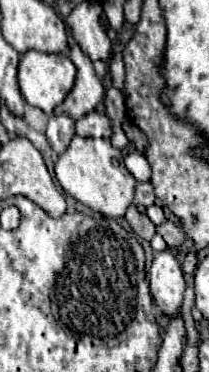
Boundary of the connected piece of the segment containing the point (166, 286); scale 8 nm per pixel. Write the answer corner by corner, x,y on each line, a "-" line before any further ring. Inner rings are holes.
167,249
155,253
149,269
149,285
155,305
161,309
163,315
173,317
183,301
185,279
175,255

